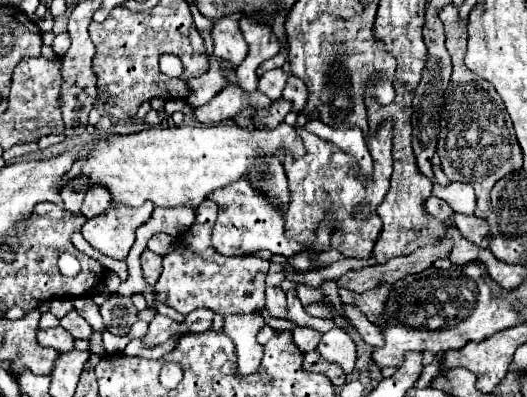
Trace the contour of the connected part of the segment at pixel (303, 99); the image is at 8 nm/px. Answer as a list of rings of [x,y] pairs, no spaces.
[[[290,74],[288,82],[286,82],[286,88],[282,92],[282,98],[290,100],[294,104],[296,112],[302,112],[304,106],[306,106],[306,102],[308,102],[308,90],[306,90],[306,86],[304,86],[304,82],[300,78],[296,78],[296,76]]]

